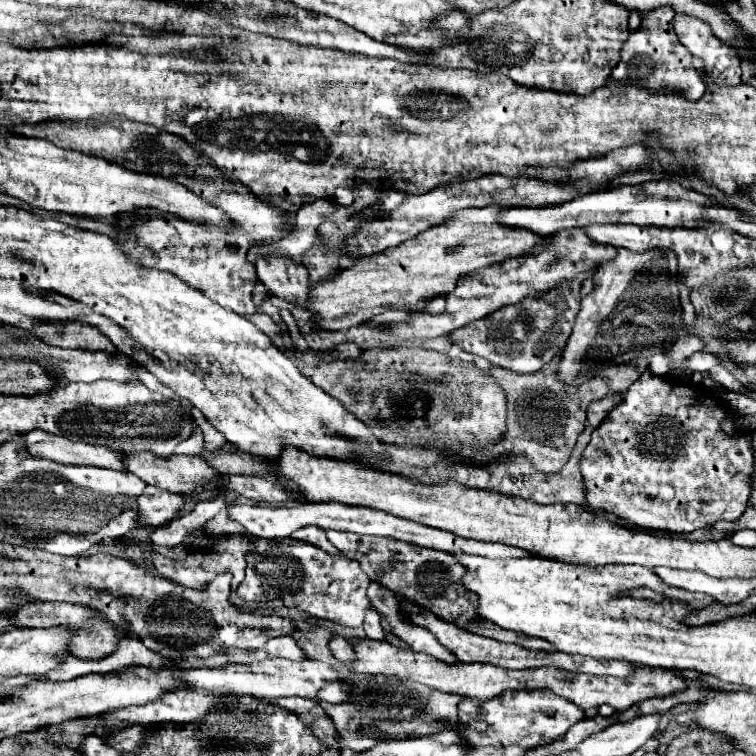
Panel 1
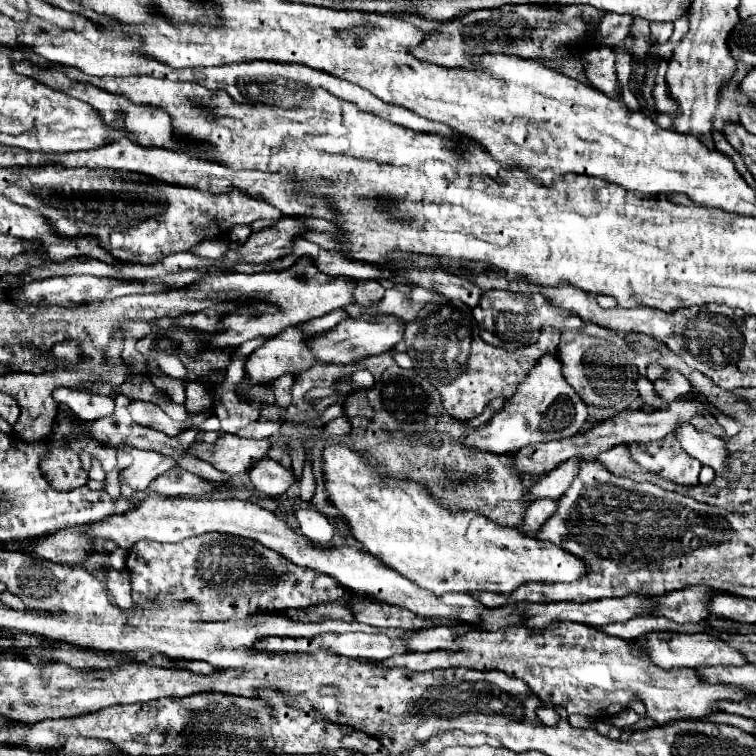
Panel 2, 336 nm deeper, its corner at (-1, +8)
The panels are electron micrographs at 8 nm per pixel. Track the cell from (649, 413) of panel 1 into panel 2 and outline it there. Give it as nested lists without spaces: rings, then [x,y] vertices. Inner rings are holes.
[[[667,434],[663,440],[657,442],[641,442],[629,444],[631,458],[649,472],[659,474],[663,480],[669,480],[679,486],[697,486],[697,462],[685,454],[679,446],[675,434]]]

